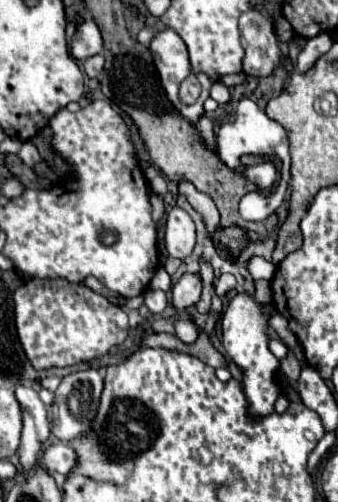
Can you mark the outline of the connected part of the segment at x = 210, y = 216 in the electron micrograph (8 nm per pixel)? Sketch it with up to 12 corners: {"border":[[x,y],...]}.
{"border":[[188,180],[178,182],[180,194],[204,216],[212,234],[220,216],[212,198],[198,192]]}

